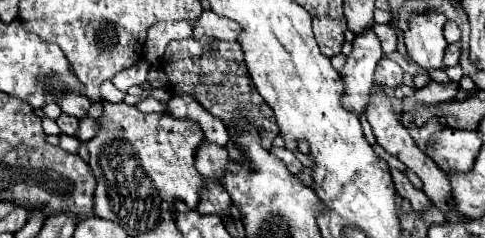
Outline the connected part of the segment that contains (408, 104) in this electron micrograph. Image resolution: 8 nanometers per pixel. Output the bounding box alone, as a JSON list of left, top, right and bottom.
[403,81,459,109]

